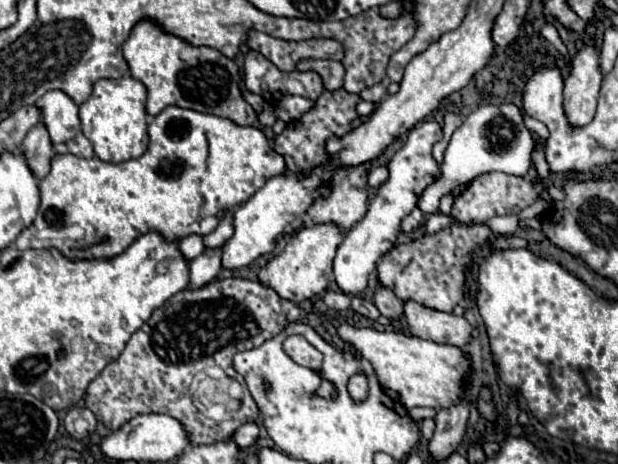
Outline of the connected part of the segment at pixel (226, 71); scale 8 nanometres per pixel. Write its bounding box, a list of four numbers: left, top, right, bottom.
[122,19,256,125]

